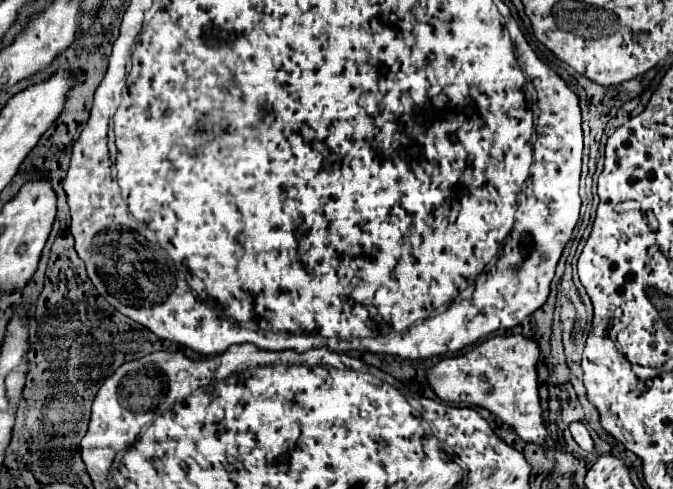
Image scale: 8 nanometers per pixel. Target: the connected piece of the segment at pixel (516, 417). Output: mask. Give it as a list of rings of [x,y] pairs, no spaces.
[[[496,336],[480,342],[462,356],[442,358],[438,364],[428,368],[426,378],[440,400],[482,406],[502,422],[510,424],[522,440],[542,444],[546,438],[546,426],[542,422],[542,406],[538,398],[538,356],[540,350],[534,338]]]

